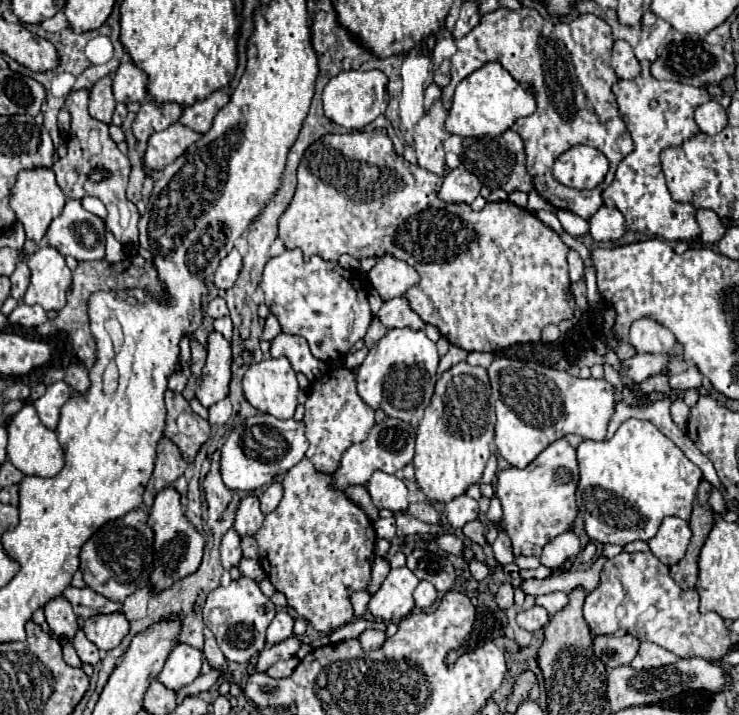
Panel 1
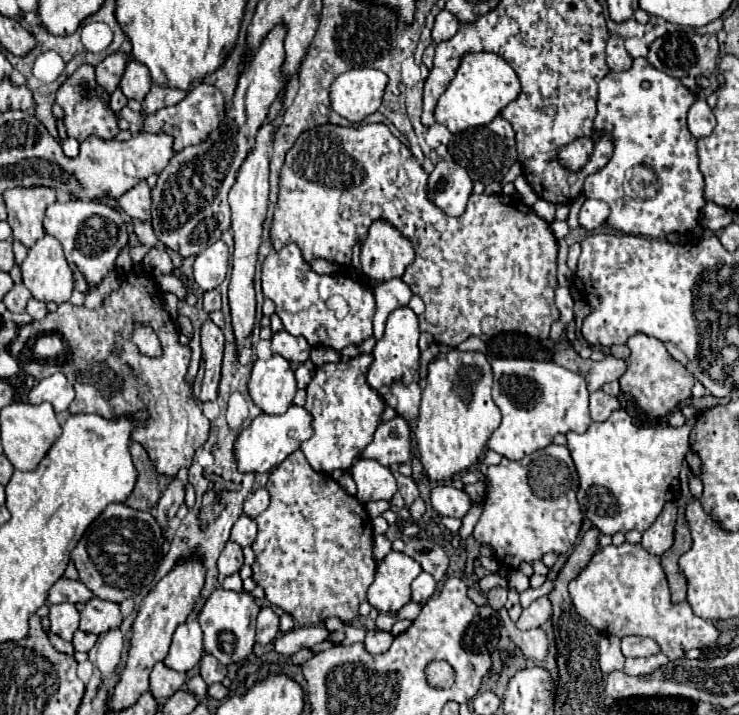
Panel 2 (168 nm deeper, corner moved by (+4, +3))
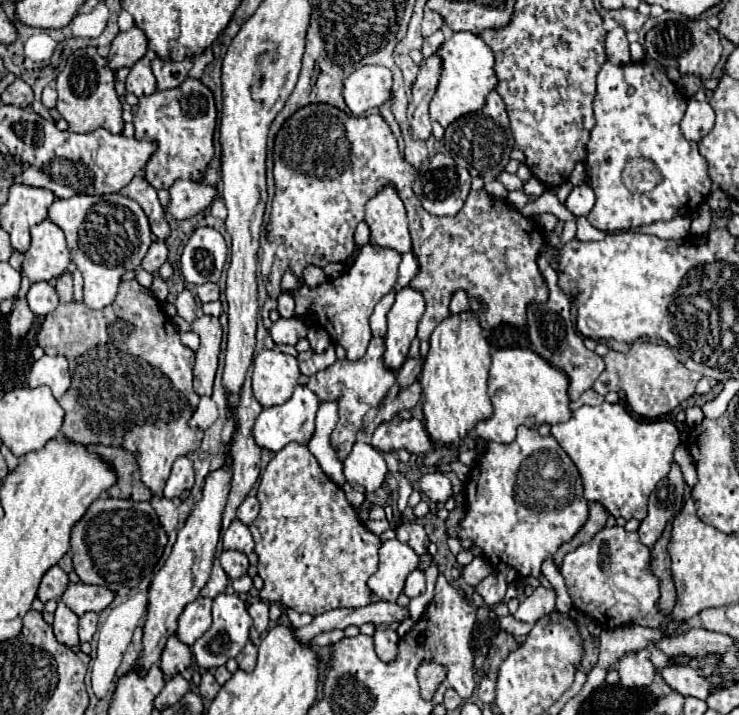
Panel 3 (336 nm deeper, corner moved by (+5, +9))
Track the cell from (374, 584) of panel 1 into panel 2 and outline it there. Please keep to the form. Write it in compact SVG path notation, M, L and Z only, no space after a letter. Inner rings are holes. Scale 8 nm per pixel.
M374 535L374 559L380 563L388 551L392 549L392 541L386 535Z

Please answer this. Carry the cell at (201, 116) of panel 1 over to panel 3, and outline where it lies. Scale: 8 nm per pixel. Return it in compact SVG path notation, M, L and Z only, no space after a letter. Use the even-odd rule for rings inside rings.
M185 79L179 87L143 95L131 109L135 137L157 141L157 151L145 167L145 177L155 189L169 189L175 179L195 179L205 173L213 157L213 135L217 125L215 99L209 87L197 79Z

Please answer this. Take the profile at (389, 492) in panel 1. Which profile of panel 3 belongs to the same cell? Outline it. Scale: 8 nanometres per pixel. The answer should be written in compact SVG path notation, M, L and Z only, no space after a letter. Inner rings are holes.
M357 441L349 457L343 461L343 475L353 489L361 493L375 493L383 487L387 465L377 449Z

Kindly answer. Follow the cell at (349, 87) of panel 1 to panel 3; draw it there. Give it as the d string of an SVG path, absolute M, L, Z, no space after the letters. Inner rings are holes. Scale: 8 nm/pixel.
M379 65L355 69L343 81L343 99L353 115L363 115L369 109L381 107L391 97L391 71Z

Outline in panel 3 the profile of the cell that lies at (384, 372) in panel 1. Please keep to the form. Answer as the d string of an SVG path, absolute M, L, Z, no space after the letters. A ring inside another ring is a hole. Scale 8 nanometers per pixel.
M405 287L397 289L393 307L387 313L387 335L383 363L391 371L399 371L409 355L409 345L417 337L417 323L423 315L425 301L419 291Z

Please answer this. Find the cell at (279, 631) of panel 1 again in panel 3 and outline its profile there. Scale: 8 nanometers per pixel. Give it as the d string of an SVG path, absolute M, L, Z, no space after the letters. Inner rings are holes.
M255 601L249 605L249 615L253 617L253 631L261 637L269 629L269 605L265 601Z

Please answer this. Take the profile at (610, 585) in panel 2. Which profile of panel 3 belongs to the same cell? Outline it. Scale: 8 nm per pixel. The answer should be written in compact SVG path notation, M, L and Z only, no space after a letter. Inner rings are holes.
M623 527L601 529L591 541L567 553L561 565L561 575L567 583L567 593L573 601L573 607L593 617L603 629L637 623L649 629L665 627L667 635L677 635L683 625L683 621L669 621L669 615L663 615L657 607L659 581L649 569L649 547L641 545L637 533L627 533Z

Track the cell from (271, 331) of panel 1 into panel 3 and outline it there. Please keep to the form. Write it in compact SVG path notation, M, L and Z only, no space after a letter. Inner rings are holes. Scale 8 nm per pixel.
M281 295L281 297L279 297L279 307L277 307L277 311L279 311L281 317L289 319L289 317L293 315L293 299L291 299L289 295Z

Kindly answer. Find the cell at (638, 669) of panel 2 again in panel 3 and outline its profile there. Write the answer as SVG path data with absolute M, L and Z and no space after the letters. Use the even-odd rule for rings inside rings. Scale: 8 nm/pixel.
M641 649L637 653L627 653L621 657L617 671L625 687L649 687L655 679L657 669L651 661L651 651Z

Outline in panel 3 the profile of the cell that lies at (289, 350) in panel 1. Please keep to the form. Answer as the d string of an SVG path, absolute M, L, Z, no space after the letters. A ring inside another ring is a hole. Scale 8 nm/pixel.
M279 319L271 327L271 337L277 345L297 345L299 339L307 337L307 327L301 319Z

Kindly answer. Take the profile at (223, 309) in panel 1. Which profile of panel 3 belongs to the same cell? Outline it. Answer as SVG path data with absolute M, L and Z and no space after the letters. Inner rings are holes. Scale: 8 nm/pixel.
M203 283L197 287L197 295L201 299L201 303L209 303L209 301L217 301L219 299L219 287L217 283Z

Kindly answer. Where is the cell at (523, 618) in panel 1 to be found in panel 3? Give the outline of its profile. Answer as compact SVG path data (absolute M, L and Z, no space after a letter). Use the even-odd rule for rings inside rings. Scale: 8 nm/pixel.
M539 585L521 605L519 609L513 613L513 617L517 621L525 621L525 623L537 623L541 617L549 615L555 611L555 591L547 589L543 585Z

